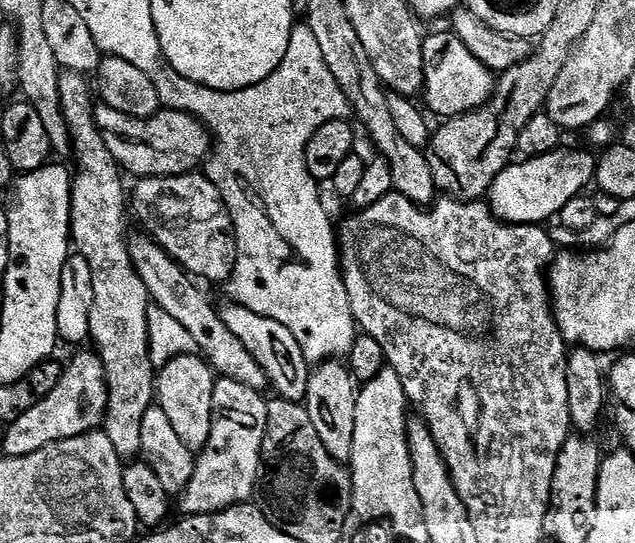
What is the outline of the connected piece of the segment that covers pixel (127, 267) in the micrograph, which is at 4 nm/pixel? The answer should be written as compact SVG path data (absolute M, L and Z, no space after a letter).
M64 70L59 76L61 109L65 113L65 123L69 125L71 155L73 160L75 159L71 181L71 241L74 250L81 257L85 257L85 261L89 261L89 269L93 272L93 309L89 309L89 339L92 344L95 342L93 350L101 357L107 382L107 414L103 416L101 429L109 437L113 449L117 449L119 458L127 461L141 452L141 421L153 406L153 400L157 395L157 369L153 365L149 349L149 309L153 302L144 282L138 276L137 269L134 268L133 257L129 253L129 191L128 188L123 188L125 175L113 153L109 153L109 145L105 145L101 129L97 129L97 103L93 98L92 84L90 87L87 81L89 79L86 74L75 71Z

